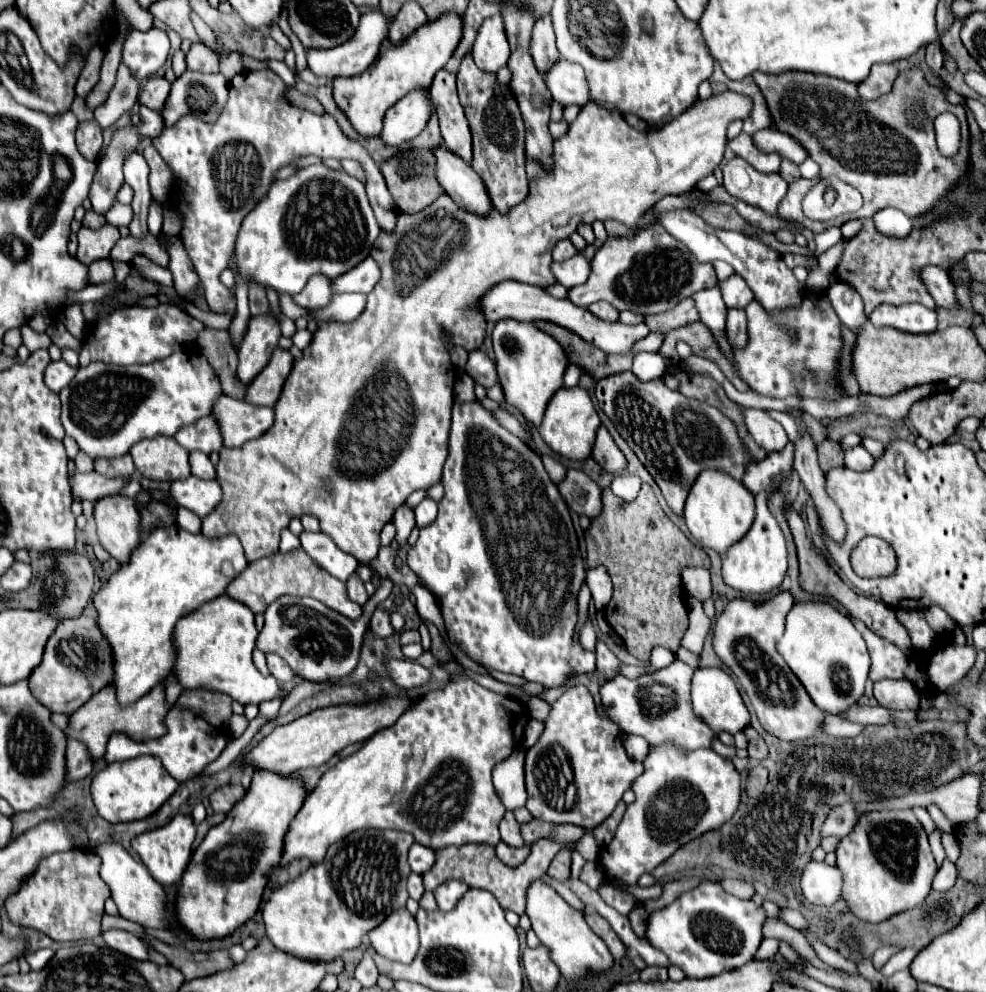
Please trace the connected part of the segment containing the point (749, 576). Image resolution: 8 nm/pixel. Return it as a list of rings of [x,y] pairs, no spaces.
[[[762,491],[756,495],[756,519],[752,529],[744,535],[744,539],[740,539],[736,545],[732,545],[724,559],[722,559],[722,579],[728,587],[740,591],[740,593],[770,593],[772,589],[780,587],[780,583],[786,577],[786,543],[784,543],[784,535],[776,523],[776,519],[770,515],[766,503],[768,497],[772,495],[772,491]]]

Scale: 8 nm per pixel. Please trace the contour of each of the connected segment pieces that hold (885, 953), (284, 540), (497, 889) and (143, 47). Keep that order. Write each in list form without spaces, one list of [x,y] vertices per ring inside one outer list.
[[[886,945],[886,947],[880,947],[876,953],[874,953],[874,957],[872,957],[872,961],[874,961],[874,967],[876,969],[880,969],[894,953],[898,953],[898,951],[902,951],[904,947],[902,945]]]
[[[284,529],[280,533],[280,551],[286,553],[286,551],[298,549],[298,547],[300,547],[300,539],[294,533],[290,533],[290,529]]]
[[[540,839],[534,845],[530,845],[530,849],[532,849],[530,857],[522,865],[518,865],[518,867],[504,865],[496,857],[494,849],[492,847],[488,849],[488,845],[474,845],[474,843],[470,843],[470,845],[462,845],[462,847],[444,847],[444,849],[436,851],[436,855],[438,855],[436,865],[428,873],[422,875],[424,877],[424,887],[426,887],[426,891],[434,891],[444,881],[458,879],[458,881],[468,883],[470,887],[478,887],[478,889],[490,891],[504,909],[512,909],[514,913],[522,915],[524,913],[524,893],[526,893],[528,885],[534,879],[540,879],[542,875],[546,875],[548,865],[552,863],[552,857],[556,857],[556,853],[562,847],[572,847],[572,845],[558,845],[554,841]]]
[[[152,27],[150,31],[130,31],[124,43],[122,61],[132,69],[138,79],[148,79],[156,73],[168,57],[170,41],[164,31]]]

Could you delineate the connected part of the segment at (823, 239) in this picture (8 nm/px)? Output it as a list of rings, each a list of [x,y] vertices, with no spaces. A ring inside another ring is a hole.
[[[830,227],[818,235],[814,235],[814,241],[816,241],[816,251],[812,257],[818,257],[822,255],[824,251],[828,251],[832,245],[836,245],[838,241],[842,239],[842,233],[840,233],[840,227]]]

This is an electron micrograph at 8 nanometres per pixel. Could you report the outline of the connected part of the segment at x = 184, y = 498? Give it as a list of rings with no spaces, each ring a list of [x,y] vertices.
[[[190,475],[184,481],[172,481],[170,497],[198,517],[208,515],[222,499],[222,489],[216,481],[204,481]]]

